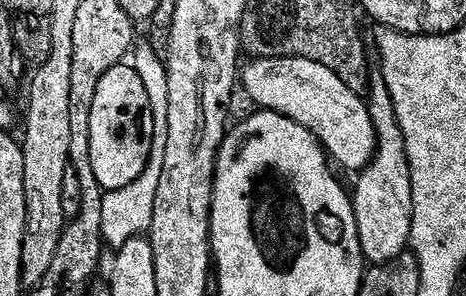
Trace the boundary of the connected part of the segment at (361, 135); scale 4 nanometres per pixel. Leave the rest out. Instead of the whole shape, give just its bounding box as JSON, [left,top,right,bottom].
[241,57,375,171]

